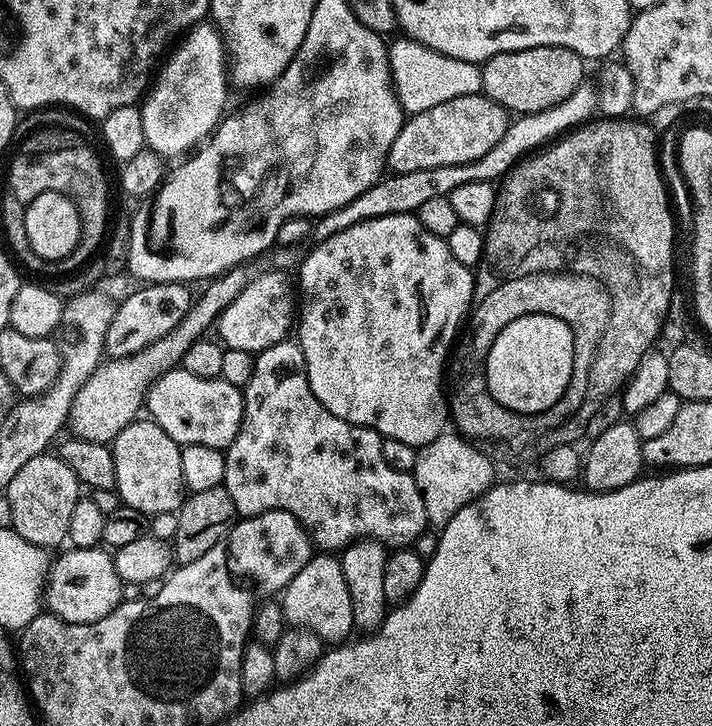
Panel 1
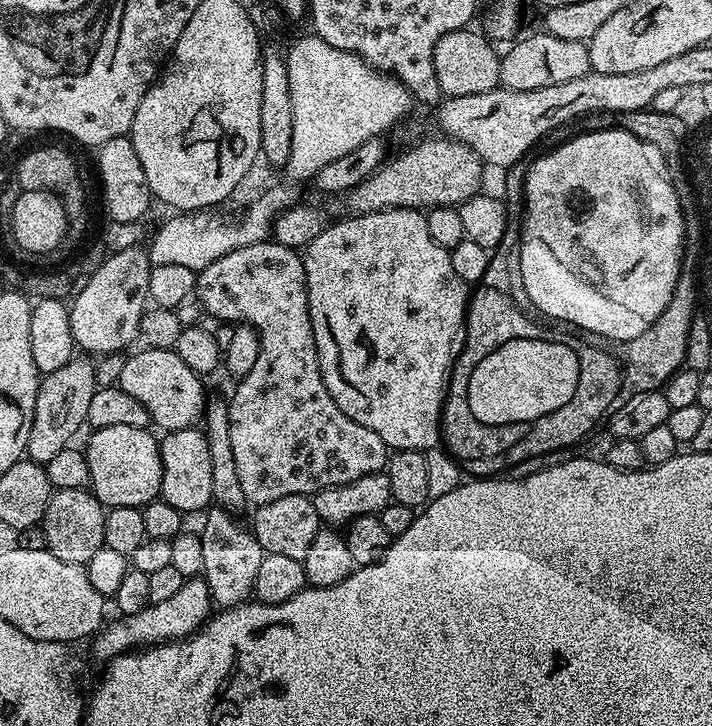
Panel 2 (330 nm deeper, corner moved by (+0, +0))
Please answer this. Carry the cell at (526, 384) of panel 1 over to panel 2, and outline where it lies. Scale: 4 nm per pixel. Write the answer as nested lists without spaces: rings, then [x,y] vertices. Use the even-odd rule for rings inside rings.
[[[534,337],[518,338],[498,346],[488,357],[478,362],[477,368],[470,374],[472,383],[472,402],[470,411],[481,422],[503,422],[503,420],[523,420],[526,424],[537,422],[543,416],[565,406],[573,398],[578,386],[579,358],[577,349],[568,344],[559,344],[556,340]]]

